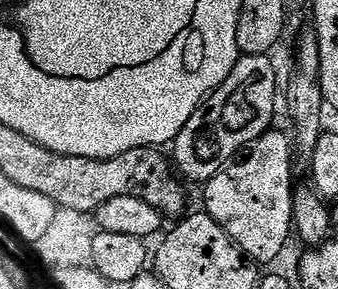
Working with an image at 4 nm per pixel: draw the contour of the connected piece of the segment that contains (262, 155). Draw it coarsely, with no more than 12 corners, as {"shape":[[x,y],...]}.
{"shape":[[260,135],[204,185],[205,212],[254,263],[294,228],[295,152]]}

